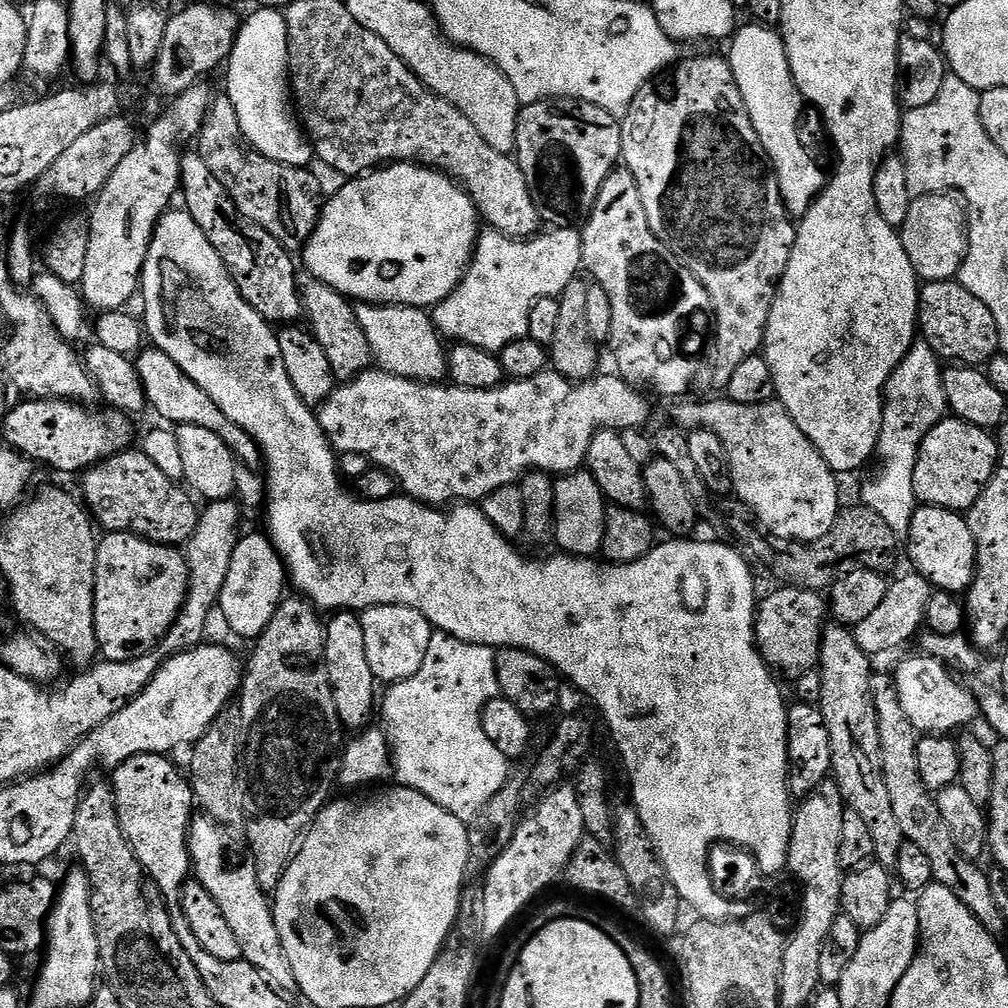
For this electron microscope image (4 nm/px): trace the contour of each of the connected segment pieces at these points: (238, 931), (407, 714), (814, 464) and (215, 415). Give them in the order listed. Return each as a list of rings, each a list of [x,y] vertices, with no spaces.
[[[200,814],[192,821],[191,829],[188,833],[188,848],[192,852],[193,873],[195,879],[209,890],[213,895],[218,906],[222,909],[222,914],[226,917],[226,922],[233,928],[234,934],[237,935],[238,942],[241,943],[241,959],[250,962],[258,971],[263,973],[279,991],[287,991],[296,988],[296,979],[290,970],[290,958],[286,958],[286,952],[281,942],[281,935],[278,934],[277,923],[274,922],[272,904],[267,893],[261,889],[261,884],[257,880],[256,868],[250,862],[244,863],[239,870],[232,868],[228,861],[228,851],[232,848],[233,833],[225,824],[220,824],[207,814]]]
[[[433,631],[422,670],[408,680],[391,685],[385,691],[388,693],[382,696],[395,783],[426,794],[426,798],[438,802],[438,806],[465,822],[473,820],[478,810],[482,810],[482,806],[486,806],[486,802],[502,790],[510,775],[510,761],[504,757],[502,750],[498,750],[498,746],[494,746],[494,742],[490,742],[490,738],[486,738],[486,730],[482,730],[484,707],[500,696],[496,653],[497,649],[484,644],[462,642],[448,632]]]
[[[727,398],[708,400],[703,404],[700,400],[685,399],[673,410],[675,427],[681,430],[705,428],[718,438],[722,438],[722,446],[726,446],[726,458],[732,471],[732,486],[735,499],[741,500],[752,511],[753,517],[771,535],[778,540],[800,540],[803,544],[822,538],[822,534],[830,534],[837,516],[842,511],[840,504],[840,488],[836,485],[837,473],[818,454],[818,450],[798,430],[798,422],[790,418],[790,414],[778,402],[767,404],[739,404]]]
[[[157,348],[149,349],[139,353],[136,365],[151,409],[155,409],[164,419],[174,422],[173,424],[195,424],[213,431],[223,438],[241,463],[259,469],[262,464],[260,448],[247,429],[241,423],[238,425],[230,420],[221,406],[196,381],[185,374],[179,365],[181,363],[175,357]]]

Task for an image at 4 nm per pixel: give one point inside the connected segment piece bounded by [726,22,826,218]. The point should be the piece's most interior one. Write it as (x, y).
(760, 65)

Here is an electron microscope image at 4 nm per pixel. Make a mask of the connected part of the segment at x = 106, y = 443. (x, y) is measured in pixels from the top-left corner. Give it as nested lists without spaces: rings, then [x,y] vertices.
[[[28,398],[25,404],[9,407],[6,418],[2,421],[4,428],[3,443],[16,449],[22,456],[37,465],[45,464],[56,472],[83,473],[101,460],[109,460],[118,452],[129,451],[132,444],[132,420],[129,413],[119,410],[104,410],[108,412],[91,412],[91,407],[75,400],[53,400],[51,398]]]

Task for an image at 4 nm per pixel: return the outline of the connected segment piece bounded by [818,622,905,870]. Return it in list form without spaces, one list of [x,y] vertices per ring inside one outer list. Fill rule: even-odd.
[[[835,622],[824,630],[820,643],[820,703],[822,718],[826,718],[826,730],[830,730],[830,754],[832,776],[842,790],[847,811],[859,814],[874,841],[874,860],[883,868],[895,869],[898,850],[904,845],[902,826],[890,806],[890,793],[886,791],[884,771],[880,765],[880,735],[878,714],[872,697],[873,661],[858,646],[855,631]]]

